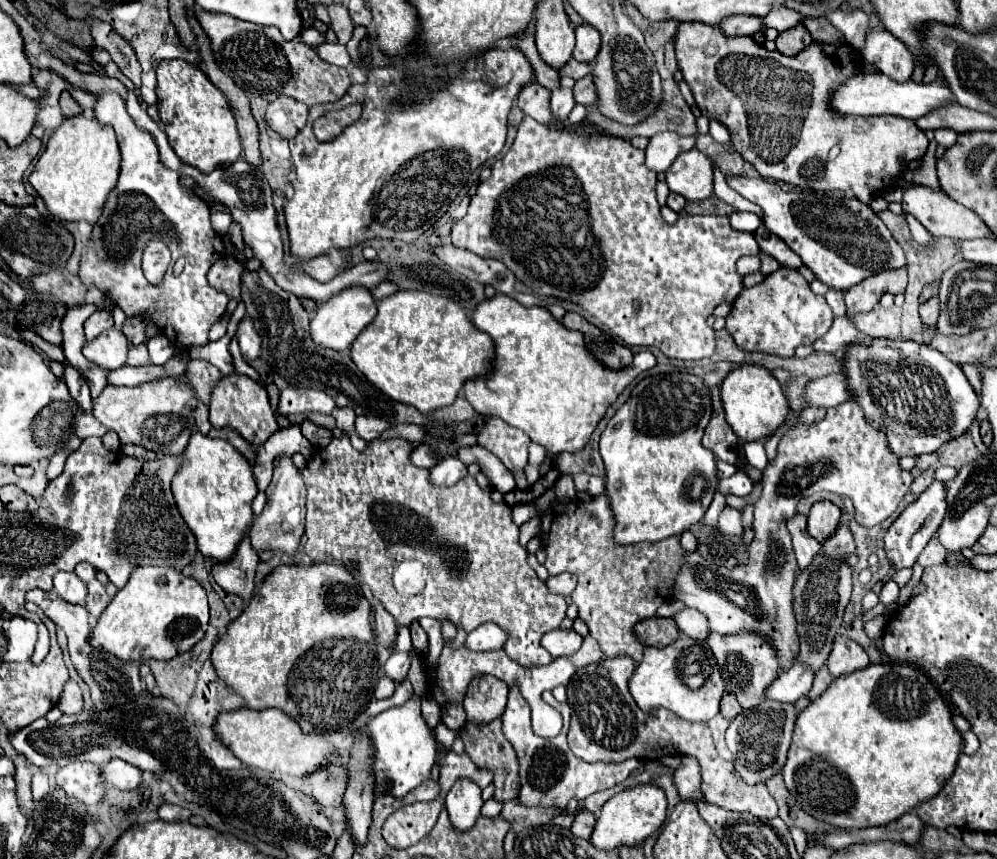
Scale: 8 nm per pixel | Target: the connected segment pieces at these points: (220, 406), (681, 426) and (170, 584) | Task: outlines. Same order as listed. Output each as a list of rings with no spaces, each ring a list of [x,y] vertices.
[[[243,374],[225,376],[215,386],[215,390],[211,394],[209,412],[211,412],[209,420],[211,420],[213,428],[233,428],[253,446],[261,446],[273,432],[279,430],[279,424],[273,416],[269,400],[267,400],[267,390]]]
[[[669,372],[669,374],[655,374],[655,376],[645,376],[631,392],[631,398],[617,410],[617,414],[609,420],[607,428],[603,430],[601,434],[601,440],[599,440],[599,448],[601,448],[601,456],[603,456],[603,462],[605,462],[605,468],[607,468],[607,496],[611,500],[611,506],[613,506],[613,512],[615,512],[615,538],[619,544],[637,544],[637,542],[659,542],[659,540],[665,540],[669,536],[681,536],[683,530],[689,530],[693,524],[697,524],[705,510],[709,508],[711,500],[713,500],[713,492],[715,492],[715,486],[719,482],[717,478],[717,456],[711,452],[711,450],[705,450],[705,446],[701,444],[701,438],[703,438],[703,432],[709,424],[709,418],[711,418],[711,394],[709,394],[709,388],[705,386],[705,380],[701,376],[695,376],[695,374],[685,374],[685,372]]]
[[[137,566],[131,572],[129,582],[115,594],[115,598],[109,602],[109,606],[101,614],[93,630],[93,646],[101,646],[121,660],[135,660],[135,658],[169,660],[181,652],[191,650],[203,638],[207,630],[207,620],[209,620],[207,594],[197,580],[193,580],[191,576],[183,576],[183,572],[175,568]]]

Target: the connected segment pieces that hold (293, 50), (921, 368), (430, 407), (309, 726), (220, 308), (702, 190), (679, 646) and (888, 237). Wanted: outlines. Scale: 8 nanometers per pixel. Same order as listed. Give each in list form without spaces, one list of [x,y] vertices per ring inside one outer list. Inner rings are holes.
[[[203,10],[197,12],[197,20],[211,40],[215,62],[243,92],[259,96],[267,102],[285,94],[305,102],[307,106],[315,106],[317,102],[333,102],[341,98],[351,86],[349,72],[345,68],[323,62],[317,56],[315,46],[303,42],[301,34],[293,40],[285,40],[283,44],[283,36],[275,26],[257,26],[227,14],[213,14]]]
[[[901,340],[851,346],[847,352],[847,374],[853,400],[863,408],[865,418],[873,426],[897,432],[897,440],[889,440],[889,446],[899,458],[937,452],[949,440],[965,434],[979,412],[979,396],[961,366],[929,346]]]
[[[399,290],[397,294],[379,300],[375,320],[365,326],[359,338],[351,344],[351,358],[365,378],[389,394],[389,398],[409,402],[419,412],[427,414],[453,404],[467,380],[489,376],[495,360],[495,344],[489,334],[473,326],[465,310],[455,300],[433,296],[423,290]]]
[[[321,562],[311,566],[277,566],[253,594],[243,614],[227,626],[227,632],[215,644],[213,666],[219,678],[223,678],[249,708],[279,708],[291,718],[301,718],[301,728],[305,728],[307,734],[349,728],[367,708],[371,700],[369,690],[373,690],[379,678],[371,604],[345,566]]]
[[[111,90],[97,94],[95,116],[99,122],[111,124],[121,148],[121,172],[115,190],[109,194],[101,218],[93,226],[87,250],[81,256],[79,276],[85,286],[95,284],[105,296],[125,314],[151,312],[153,324],[177,346],[203,346],[209,342],[211,324],[225,314],[229,298],[213,288],[207,272],[219,258],[225,256],[225,244],[209,220],[209,206],[181,186],[179,174],[161,166],[157,146],[147,130],[139,128],[127,114],[125,100]],[[155,234],[171,234],[173,262],[185,258],[185,270],[175,276],[173,264],[165,272],[159,286],[147,282],[141,270],[141,254],[147,240]]]
[[[693,148],[673,162],[665,182],[671,192],[687,200],[705,200],[713,194],[713,162]]]
[[[685,636],[665,648],[647,646],[643,662],[631,676],[629,688],[637,706],[645,712],[653,708],[667,708],[691,722],[709,722],[709,718],[719,712],[719,700],[725,692],[719,666],[711,656],[709,646],[705,642],[695,642]]]
[[[733,176],[727,178],[727,184],[743,198],[759,204],[765,212],[765,226],[779,236],[823,284],[835,290],[849,290],[849,286],[855,286],[861,278],[905,266],[905,254],[889,228],[877,218],[869,204],[857,198],[837,194],[835,200],[835,196],[827,192],[821,192],[821,198],[817,192],[785,192],[775,180],[765,178]]]

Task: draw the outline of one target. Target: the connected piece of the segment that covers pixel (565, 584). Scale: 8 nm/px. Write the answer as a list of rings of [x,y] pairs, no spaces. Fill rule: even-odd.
[[[563,573],[557,576],[551,576],[546,584],[551,592],[564,597],[571,595],[577,585],[577,577],[570,573]]]

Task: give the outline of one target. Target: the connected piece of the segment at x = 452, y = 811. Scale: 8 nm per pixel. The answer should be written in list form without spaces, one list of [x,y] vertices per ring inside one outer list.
[[[461,778],[447,792],[445,806],[451,816],[453,826],[457,830],[469,830],[469,828],[473,828],[473,824],[481,812],[481,806],[483,806],[481,788],[473,780]]]

